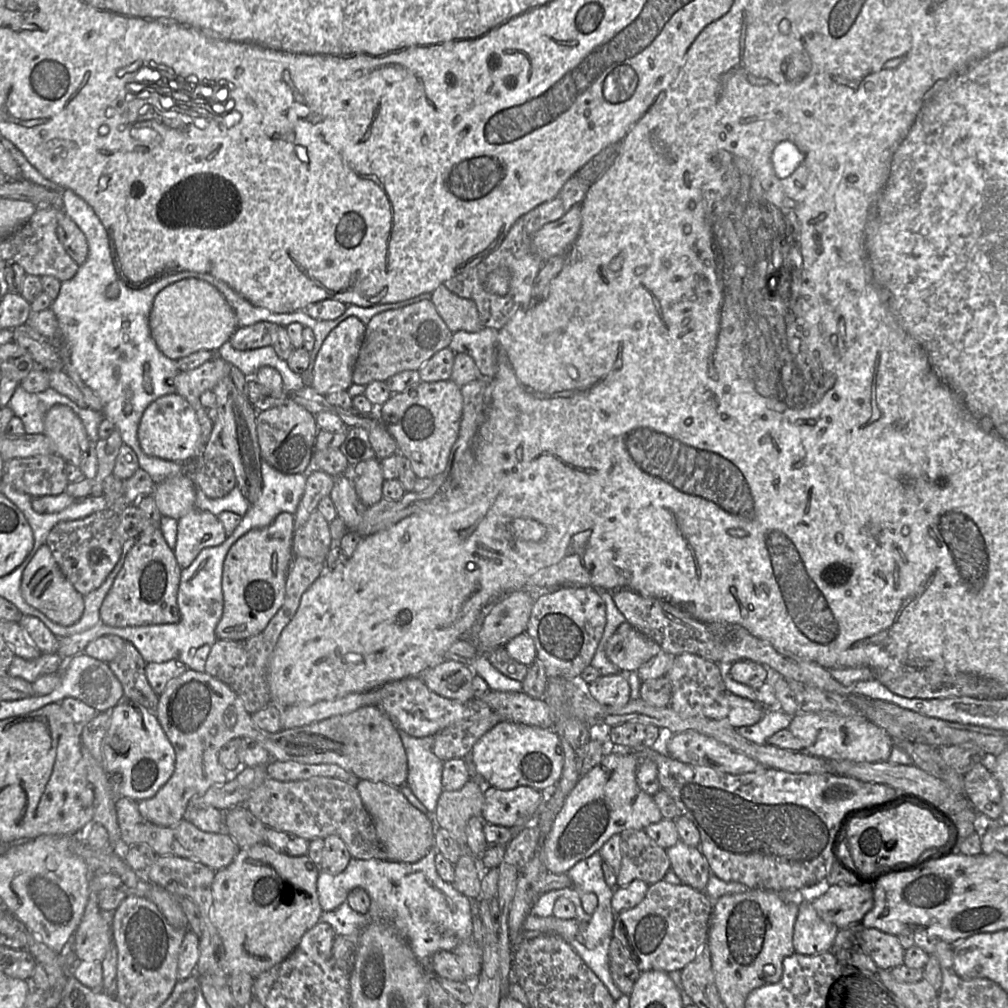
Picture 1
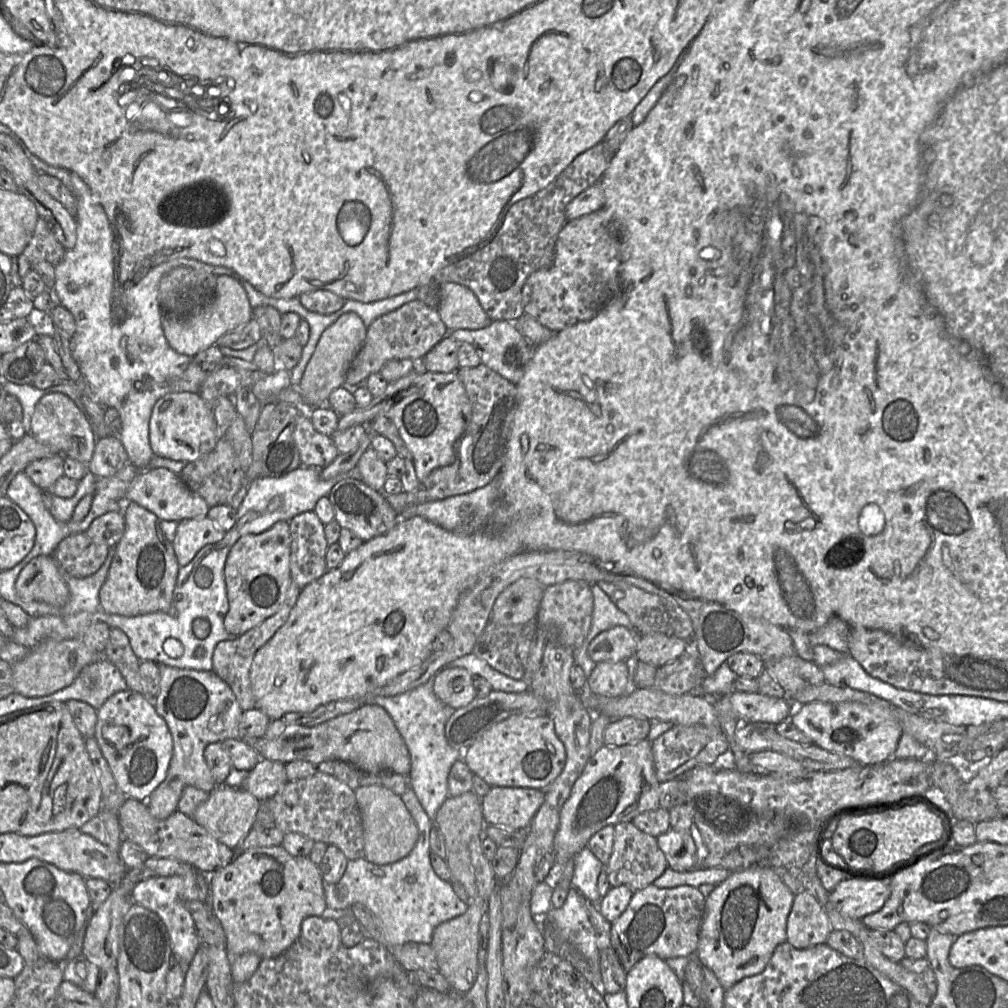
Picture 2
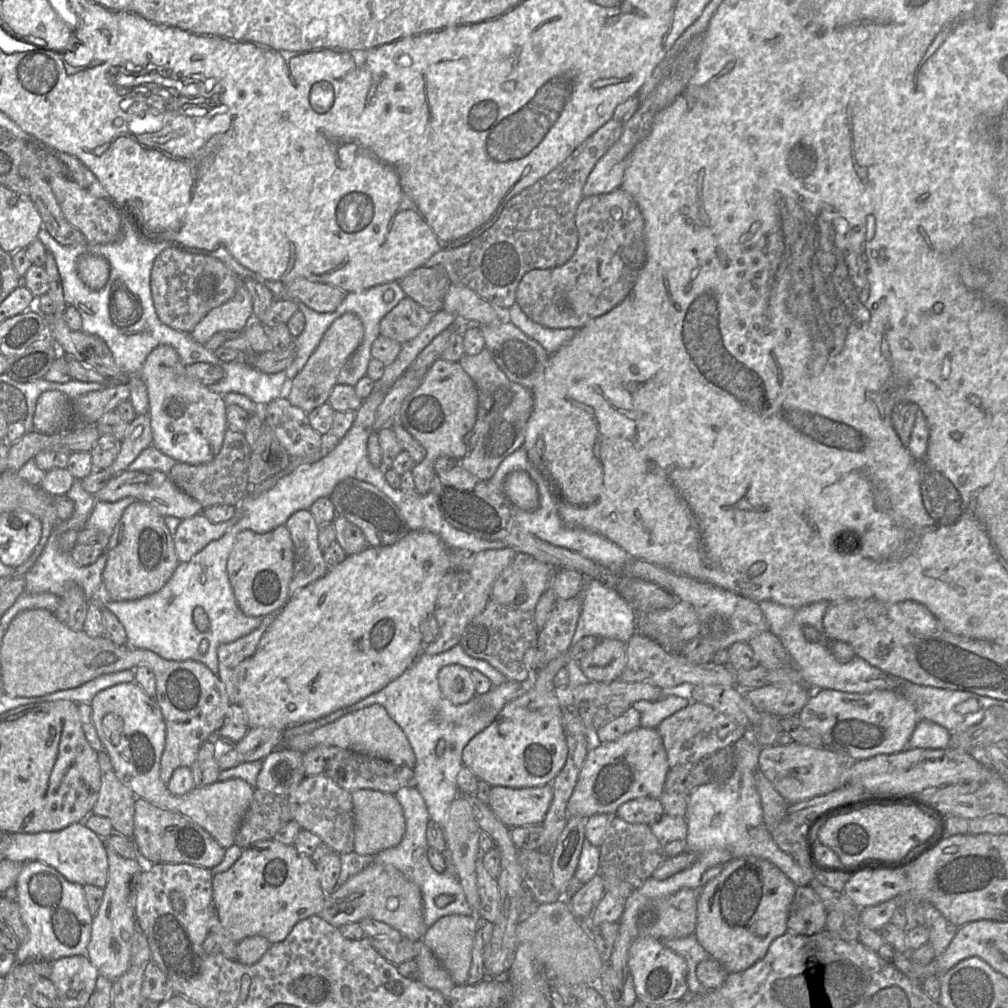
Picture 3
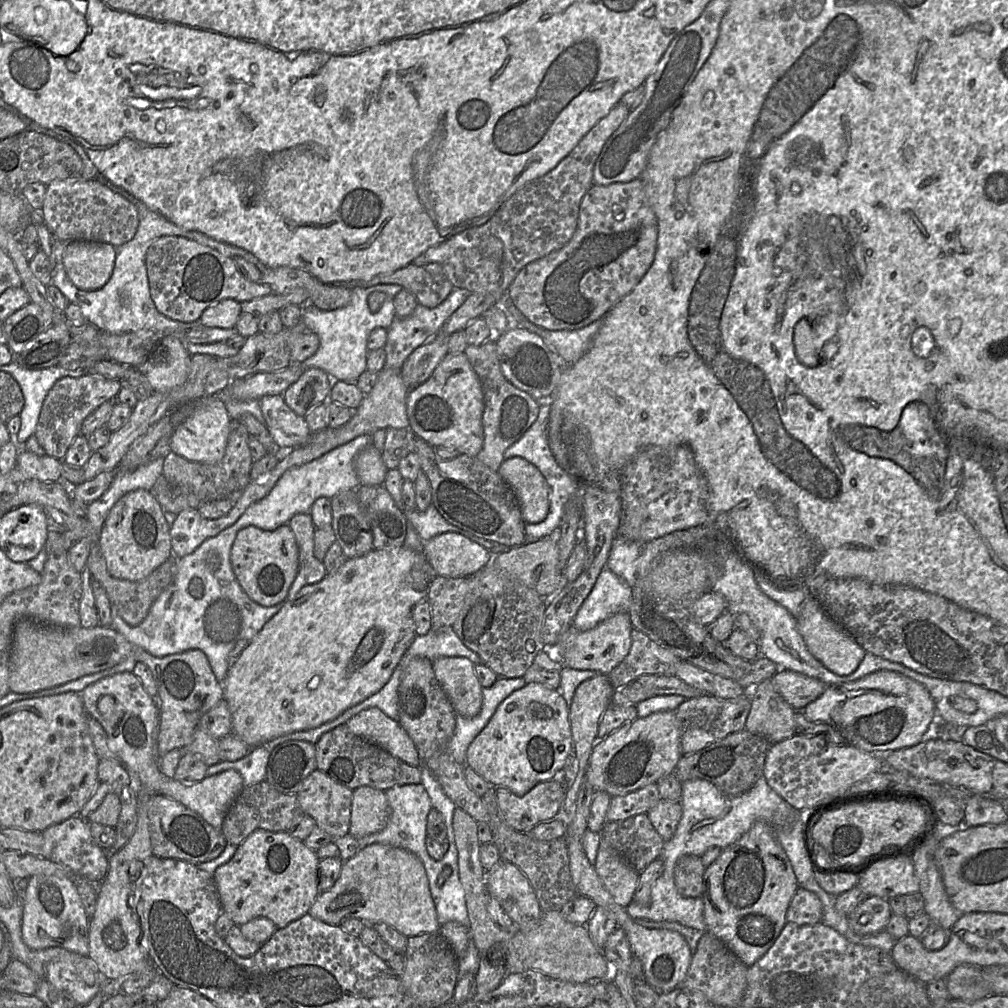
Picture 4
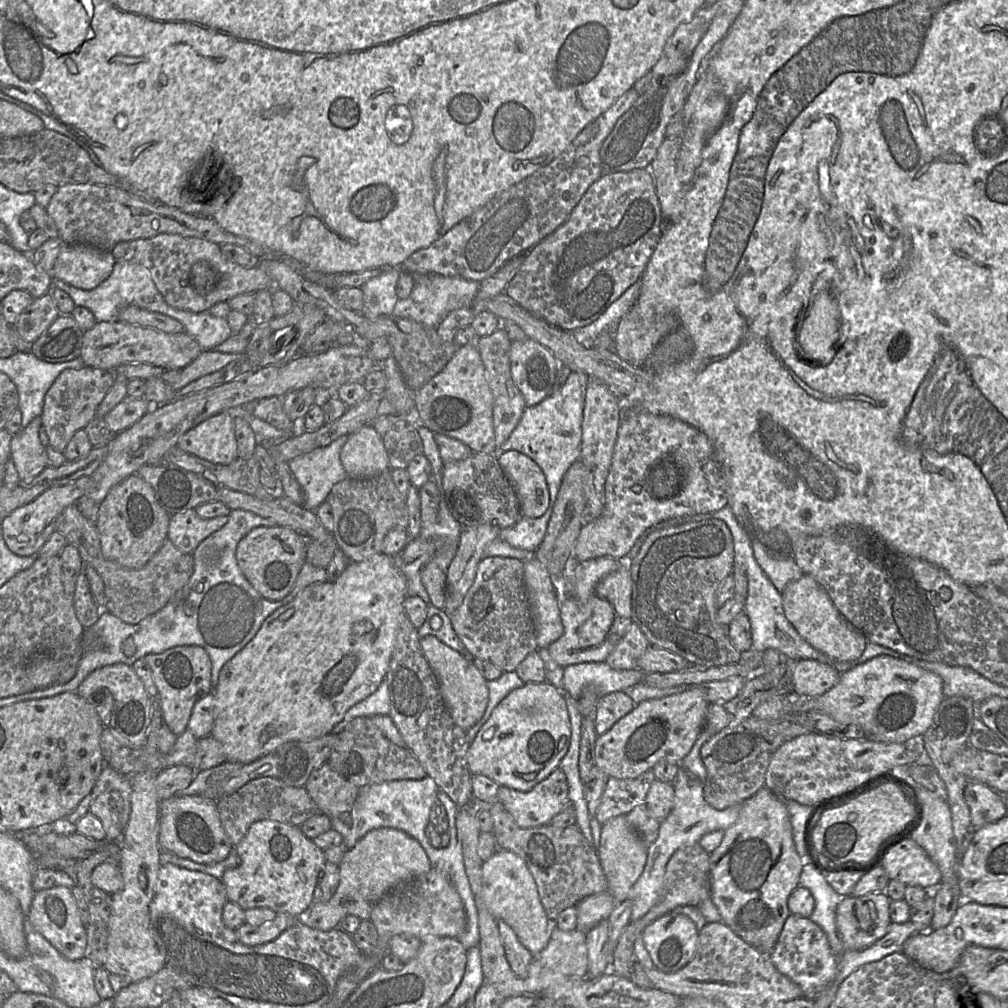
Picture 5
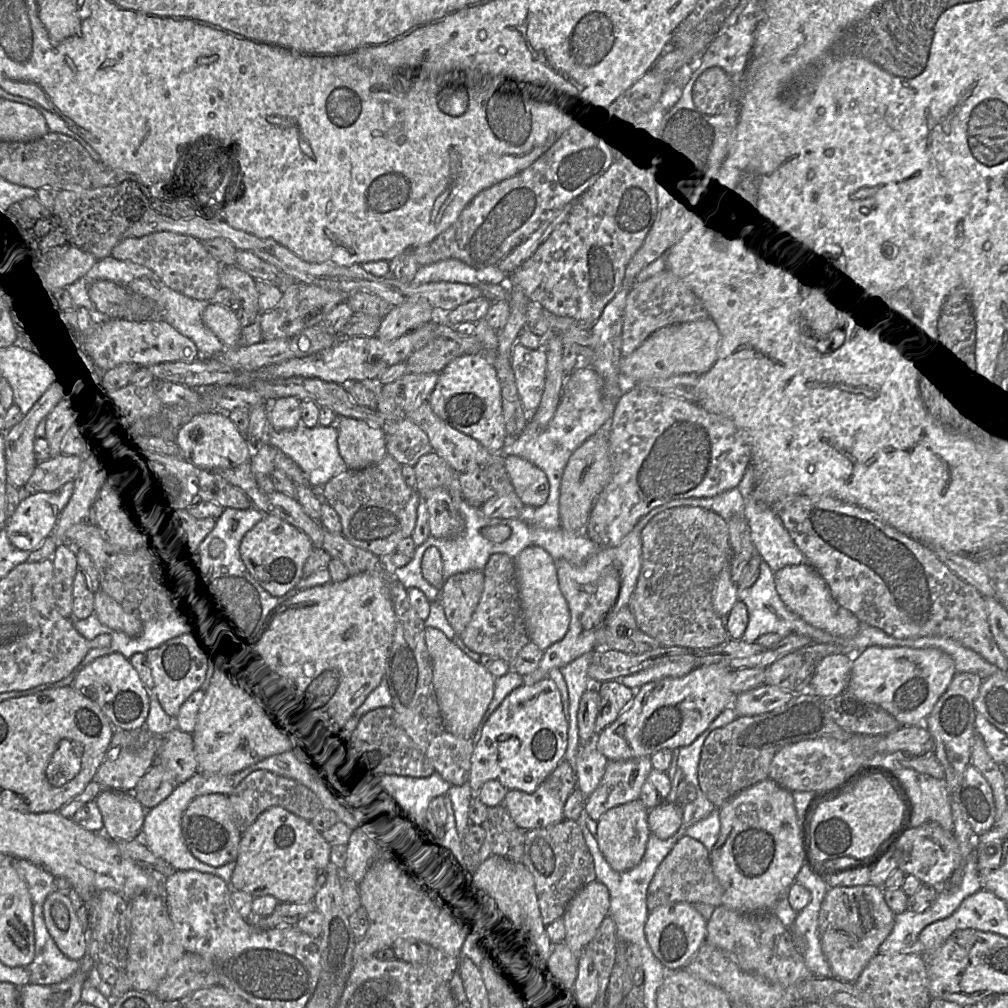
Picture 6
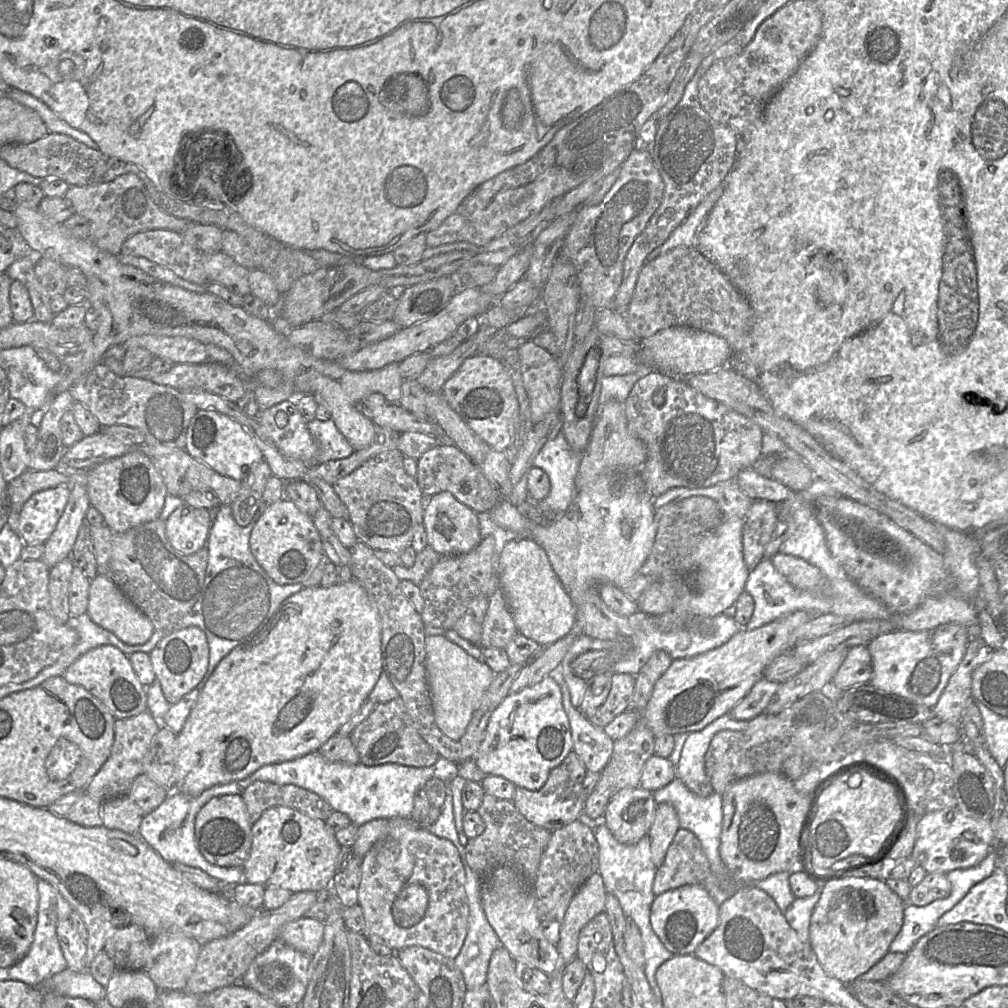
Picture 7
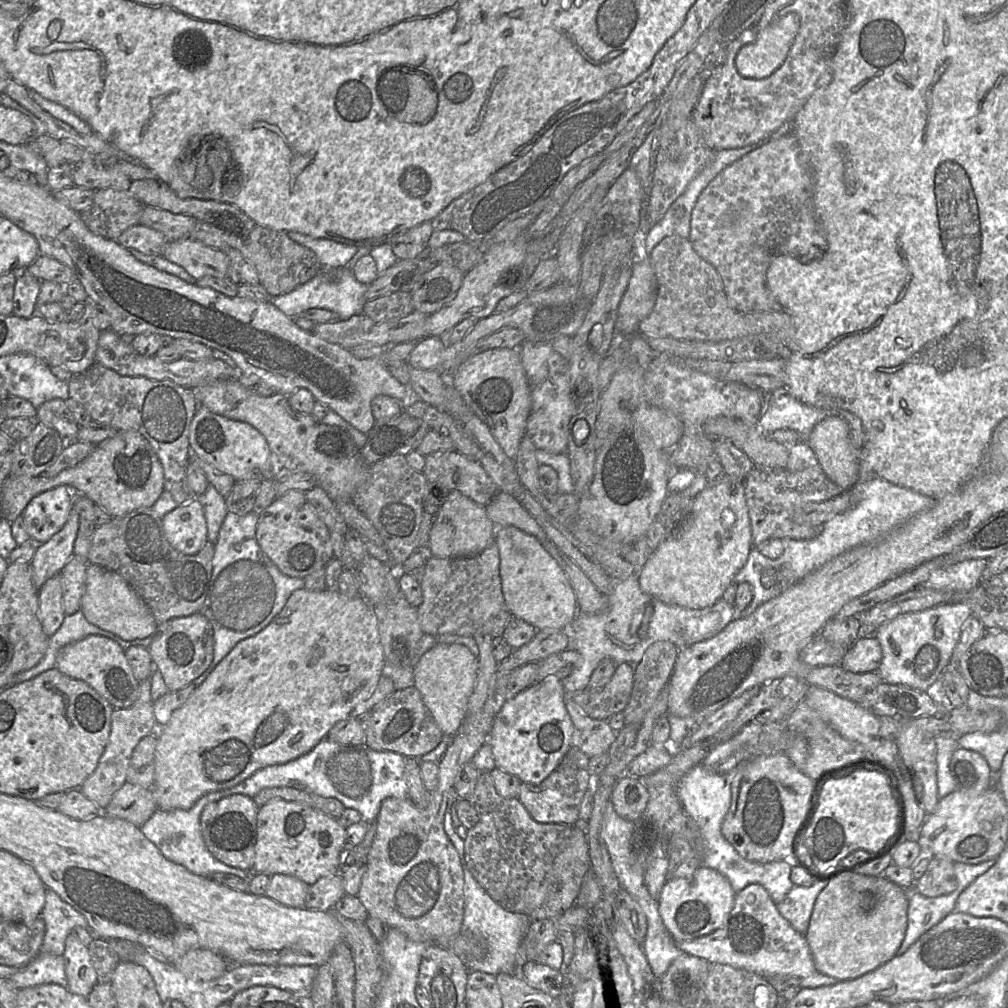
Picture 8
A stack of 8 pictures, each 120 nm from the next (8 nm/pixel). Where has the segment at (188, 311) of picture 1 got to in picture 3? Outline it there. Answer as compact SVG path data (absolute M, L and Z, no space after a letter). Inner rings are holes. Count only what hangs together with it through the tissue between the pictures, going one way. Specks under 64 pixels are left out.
M242 280L234 296L211 309L190 331L195 342L203 345L220 331L242 332L253 319L251 296Z

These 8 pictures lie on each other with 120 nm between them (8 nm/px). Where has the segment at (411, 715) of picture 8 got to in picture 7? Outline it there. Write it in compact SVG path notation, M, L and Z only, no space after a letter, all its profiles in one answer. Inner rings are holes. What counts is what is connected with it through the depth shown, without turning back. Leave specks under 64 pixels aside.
M399 696L377 704L372 713L351 732L349 738L359 755L360 763L366 766L396 763L411 767L431 767L440 757L416 731Z

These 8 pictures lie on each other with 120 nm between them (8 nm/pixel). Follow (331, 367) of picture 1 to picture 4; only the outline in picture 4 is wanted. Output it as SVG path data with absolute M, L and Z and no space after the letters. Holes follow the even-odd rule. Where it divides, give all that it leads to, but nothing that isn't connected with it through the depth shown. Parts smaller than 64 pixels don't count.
M308 368L281 395L291 410L304 417L316 406L328 401L333 381L324 370Z

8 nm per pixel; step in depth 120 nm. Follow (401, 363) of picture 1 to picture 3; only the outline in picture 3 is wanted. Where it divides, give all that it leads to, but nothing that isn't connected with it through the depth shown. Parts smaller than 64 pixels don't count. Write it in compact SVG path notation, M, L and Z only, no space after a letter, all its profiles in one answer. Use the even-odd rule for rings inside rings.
M406 296L381 320L380 335L402 345L415 338L428 325L432 315Z

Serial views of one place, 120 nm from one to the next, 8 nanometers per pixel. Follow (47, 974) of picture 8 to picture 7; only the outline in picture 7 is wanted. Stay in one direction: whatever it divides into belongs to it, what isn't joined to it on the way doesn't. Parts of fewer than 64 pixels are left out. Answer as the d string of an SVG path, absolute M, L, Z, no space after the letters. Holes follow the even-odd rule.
M68 967L46 979L38 988L44 993L84 998L98 1002L106 998L106 988L98 983L89 970L75 972Z

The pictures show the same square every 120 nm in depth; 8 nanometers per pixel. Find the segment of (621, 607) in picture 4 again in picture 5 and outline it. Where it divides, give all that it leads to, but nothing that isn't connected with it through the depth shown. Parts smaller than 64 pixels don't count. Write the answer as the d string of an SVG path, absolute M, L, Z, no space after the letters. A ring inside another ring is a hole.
M572 552L563 574L565 593L585 602L594 593L598 582L619 569L620 563L621 560L608 556L578 562Z

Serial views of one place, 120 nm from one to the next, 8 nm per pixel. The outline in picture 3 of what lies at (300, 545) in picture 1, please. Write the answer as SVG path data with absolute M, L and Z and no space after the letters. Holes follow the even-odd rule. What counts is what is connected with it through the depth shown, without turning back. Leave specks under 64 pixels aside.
M309 509L293 513L286 521L294 546L294 570L289 584L289 597L316 581L328 571L319 547L318 530Z

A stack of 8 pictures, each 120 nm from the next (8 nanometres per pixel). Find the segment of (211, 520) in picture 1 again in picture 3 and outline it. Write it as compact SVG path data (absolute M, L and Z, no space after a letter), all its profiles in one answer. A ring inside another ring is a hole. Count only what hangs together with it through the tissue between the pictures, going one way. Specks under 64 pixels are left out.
M237 510L234 518L221 523L211 522L202 513L182 519L173 535L179 562L188 562L210 542L220 539L236 522L238 515Z

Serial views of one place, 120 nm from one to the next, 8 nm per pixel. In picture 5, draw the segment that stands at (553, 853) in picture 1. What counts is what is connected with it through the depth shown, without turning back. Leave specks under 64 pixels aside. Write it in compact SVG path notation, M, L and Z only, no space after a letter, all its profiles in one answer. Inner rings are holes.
M688 686L680 693L636 704L633 710L619 719L611 729L598 735L595 742L595 765L609 777L619 779L636 778L660 761L680 765L704 728L709 705L701 686Z

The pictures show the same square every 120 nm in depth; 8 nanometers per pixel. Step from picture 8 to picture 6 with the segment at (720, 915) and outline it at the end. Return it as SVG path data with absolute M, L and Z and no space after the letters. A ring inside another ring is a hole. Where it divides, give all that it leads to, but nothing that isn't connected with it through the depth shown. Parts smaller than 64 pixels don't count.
M688 902L661 905L650 912L645 924L647 942L662 965L670 971L684 968L707 937L707 920Z

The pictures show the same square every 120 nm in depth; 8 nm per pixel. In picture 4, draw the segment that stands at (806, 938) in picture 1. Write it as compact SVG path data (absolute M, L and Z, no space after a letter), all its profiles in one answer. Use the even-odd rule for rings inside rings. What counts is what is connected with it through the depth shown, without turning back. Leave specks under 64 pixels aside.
M798 887L787 909L787 922L815 925L822 922L823 904L812 891Z

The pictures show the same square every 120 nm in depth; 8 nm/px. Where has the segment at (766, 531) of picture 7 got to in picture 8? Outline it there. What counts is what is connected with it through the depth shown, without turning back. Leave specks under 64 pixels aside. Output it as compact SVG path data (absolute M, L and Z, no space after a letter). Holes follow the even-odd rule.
M820 466L800 471L755 467L745 480L745 495L752 528L753 547L779 538L812 539L833 516L853 506L849 492L830 480Z

